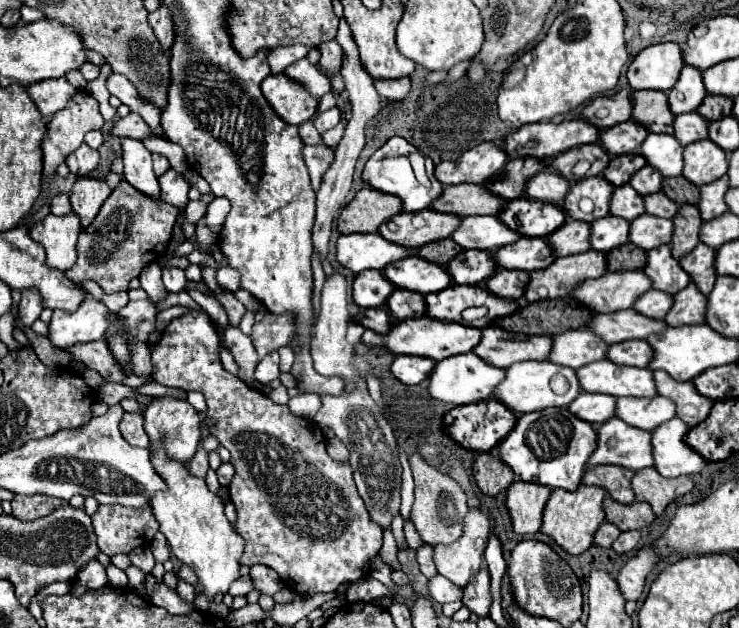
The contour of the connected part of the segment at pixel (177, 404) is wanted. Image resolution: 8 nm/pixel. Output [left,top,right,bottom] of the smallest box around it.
[144,395,200,465]

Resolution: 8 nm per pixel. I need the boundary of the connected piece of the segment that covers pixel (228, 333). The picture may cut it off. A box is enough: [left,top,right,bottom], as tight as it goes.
[222,325,260,387]

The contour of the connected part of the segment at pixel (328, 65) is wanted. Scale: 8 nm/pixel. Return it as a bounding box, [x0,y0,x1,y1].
[318,41,342,77]

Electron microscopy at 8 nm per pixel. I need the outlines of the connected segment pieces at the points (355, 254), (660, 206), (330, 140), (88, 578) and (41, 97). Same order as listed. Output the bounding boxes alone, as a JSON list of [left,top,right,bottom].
[[338,233,416,273],[644,191,678,219],[322,119,346,147],[76,561,108,589],[26,77,76,117]]

